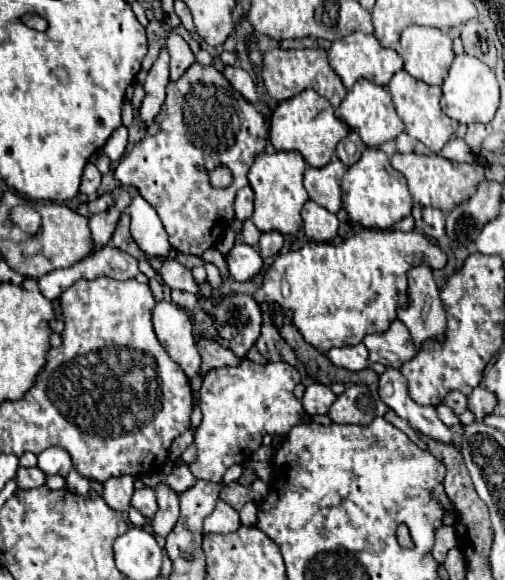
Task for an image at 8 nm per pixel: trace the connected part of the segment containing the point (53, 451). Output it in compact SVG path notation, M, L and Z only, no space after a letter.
M51 446L47 450L43 450L39 456L39 468L47 474L47 476L53 476L53 474L63 474L67 476L67 472L71 470L71 456L67 454L65 448L61 446Z

